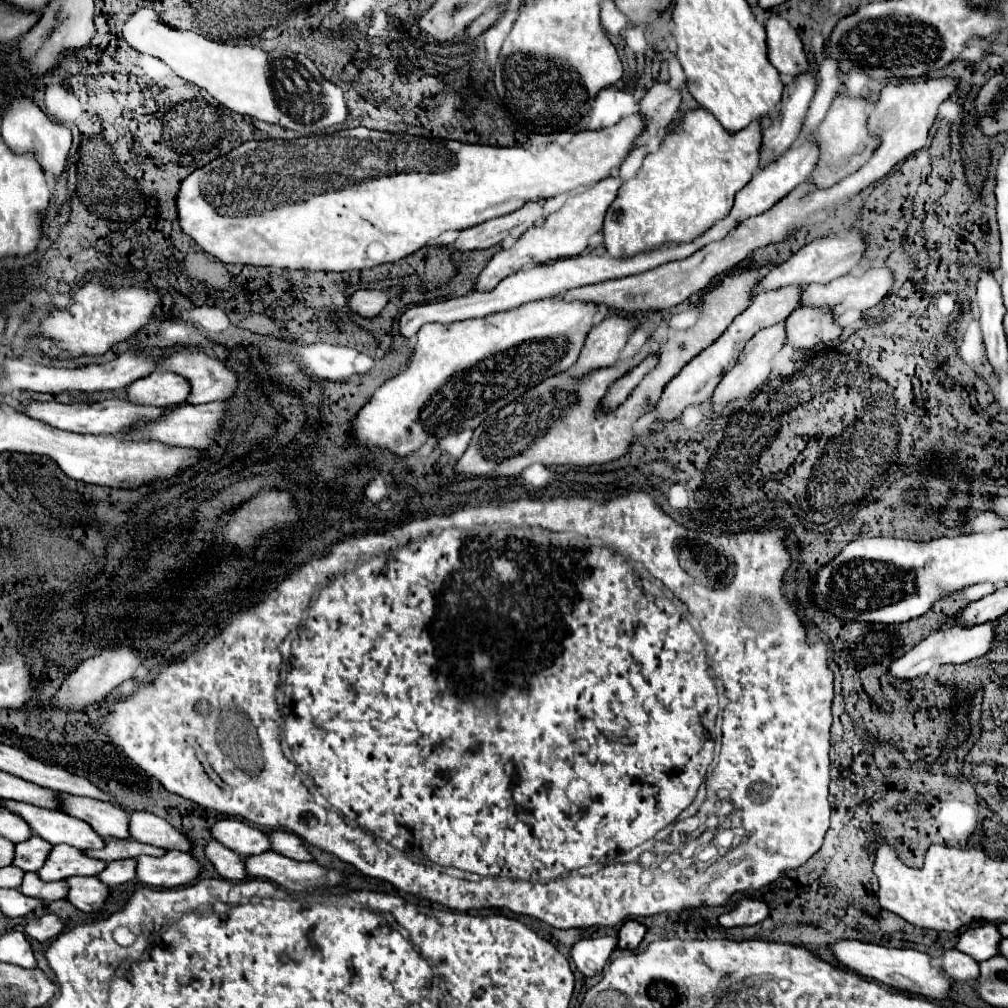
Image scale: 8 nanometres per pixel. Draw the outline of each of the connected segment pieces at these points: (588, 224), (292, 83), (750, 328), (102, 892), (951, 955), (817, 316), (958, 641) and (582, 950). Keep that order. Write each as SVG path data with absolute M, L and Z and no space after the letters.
M610 175L602 181L598 181L596 185L584 189L582 193L576 193L572 197L568 197L568 201L552 215L546 217L546 221L540 227L528 229L526 233L522 233L516 243L508 249L498 251L492 261L486 265L486 269L480 273L478 281L476 281L476 291L486 291L486 289L494 289L498 285L498 281L502 281L504 277L526 269L526 267L536 267L542 263L550 263L556 261L558 257L574 257L574 255L582 255L584 249L588 247L588 239L598 233L602 229L604 223L604 215L606 209L610 207L610 201L616 199L616 193L622 185L620 175Z
M150 7L134 11L122 27L122 37L136 51L148 53L164 61L176 75L206 89L224 107L276 123L306 135L320 133L346 119L346 99L342 89L326 81L316 65L292 51L264 51L260 47L228 45L202 37L194 31L182 31L160 21L158 13Z
M788 285L786 289L774 289L770 293L758 293L758 297L752 299L750 307L740 313L730 327L720 335L718 341L714 341L708 349L704 349L698 357L694 357L664 389L662 399L658 401L656 409L652 411L656 419L660 421L672 421L676 419L688 405L694 403L704 403L706 399L712 397L718 381L724 377L726 371L732 369L734 361L738 361L738 355L742 353L744 345L748 339L754 337L754 333L758 333L762 327L770 327L774 323L784 321L796 307L798 307L798 293L802 293L804 287L796 287L796 285Z
M70 877L66 879L70 885L68 901L84 911L84 913L98 913L106 899L108 899L108 885L104 885L98 877Z
M958 949L946 951L946 953L942 955L942 965L940 965L940 967L946 969L946 973L948 973L954 981L976 979L978 973L980 973L978 963L976 963L970 955L966 955L966 953L958 951Z
M796 309L786 319L788 343L796 345L796 349L808 351L822 341L832 341L842 335L842 327L838 325L834 313L830 309Z
M946 623L942 625L936 633L928 635L922 639L912 651L908 651L904 657L896 659L890 667L890 673L900 677L900 679L914 679L918 675L926 675L934 665L944 665L944 663L968 663L972 659L984 657L990 651L996 649L996 627L998 623L978 623L972 627L966 625L956 625L956 623Z
M616 937L582 939L572 947L572 959L580 973L584 973L586 977L594 977L604 969L616 945L618 945Z

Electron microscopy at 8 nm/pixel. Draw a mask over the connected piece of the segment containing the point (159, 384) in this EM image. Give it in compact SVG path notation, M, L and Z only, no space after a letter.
M154 371L152 375L128 385L126 391L132 403L164 407L186 401L190 395L190 383L178 373Z

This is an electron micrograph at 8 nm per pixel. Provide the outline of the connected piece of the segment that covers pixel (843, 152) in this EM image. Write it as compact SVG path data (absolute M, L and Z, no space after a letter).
M844 95L834 97L824 121L810 133L810 141L818 145L820 155L818 155L818 165L808 177L808 183L814 185L816 189L826 189L830 185L836 185L842 181L842 177L848 177L850 173L858 171L868 159L874 149L878 149L878 137L872 137L868 133L868 111L866 111L868 101L866 99L850 99Z

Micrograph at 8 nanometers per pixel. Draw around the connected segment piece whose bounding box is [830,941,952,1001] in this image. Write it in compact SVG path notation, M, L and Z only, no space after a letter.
M838 941L830 947L840 963L846 967L854 969L856 973L876 979L880 983L886 983L894 989L912 993L912 995L922 995L928 999L948 999L950 989L952 989L952 979L932 963L932 957L914 949L888 949L872 943L860 943L860 941Z

